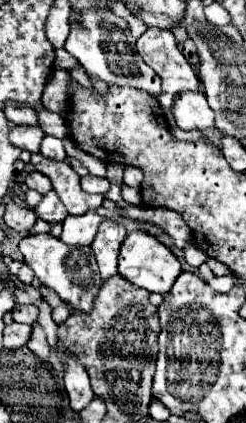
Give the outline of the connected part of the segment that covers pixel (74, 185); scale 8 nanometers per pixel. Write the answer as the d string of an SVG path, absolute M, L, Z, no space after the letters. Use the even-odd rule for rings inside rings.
M32 154L32 164L38 172L46 174L58 192L60 200L64 202L68 214L84 214L88 210L96 210L102 206L104 196L100 194L88 194L80 186L80 176L76 170L66 162L56 162L50 158L44 158L42 154Z

